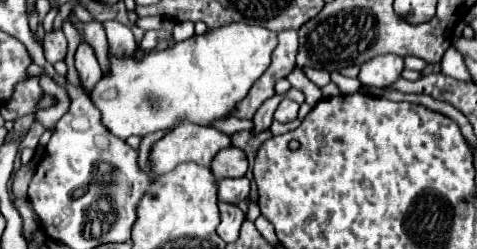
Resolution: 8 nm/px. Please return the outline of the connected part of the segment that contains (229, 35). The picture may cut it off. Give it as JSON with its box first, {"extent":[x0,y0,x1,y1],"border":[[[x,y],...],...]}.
{"extent":[91,22,277,140],"border":[[[231,22],[227,26],[213,28],[201,36],[195,34],[193,38],[177,42],[167,50],[151,50],[143,58],[137,58],[135,54],[131,56],[107,54],[109,72],[93,88],[91,100],[101,112],[101,124],[121,140],[129,138],[131,134],[145,136],[157,130],[167,130],[173,128],[175,122],[211,126],[215,120],[227,118],[231,110],[237,106],[237,102],[241,102],[249,94],[255,80],[269,68],[275,46],[277,34],[271,34],[271,30],[263,26]]]}

